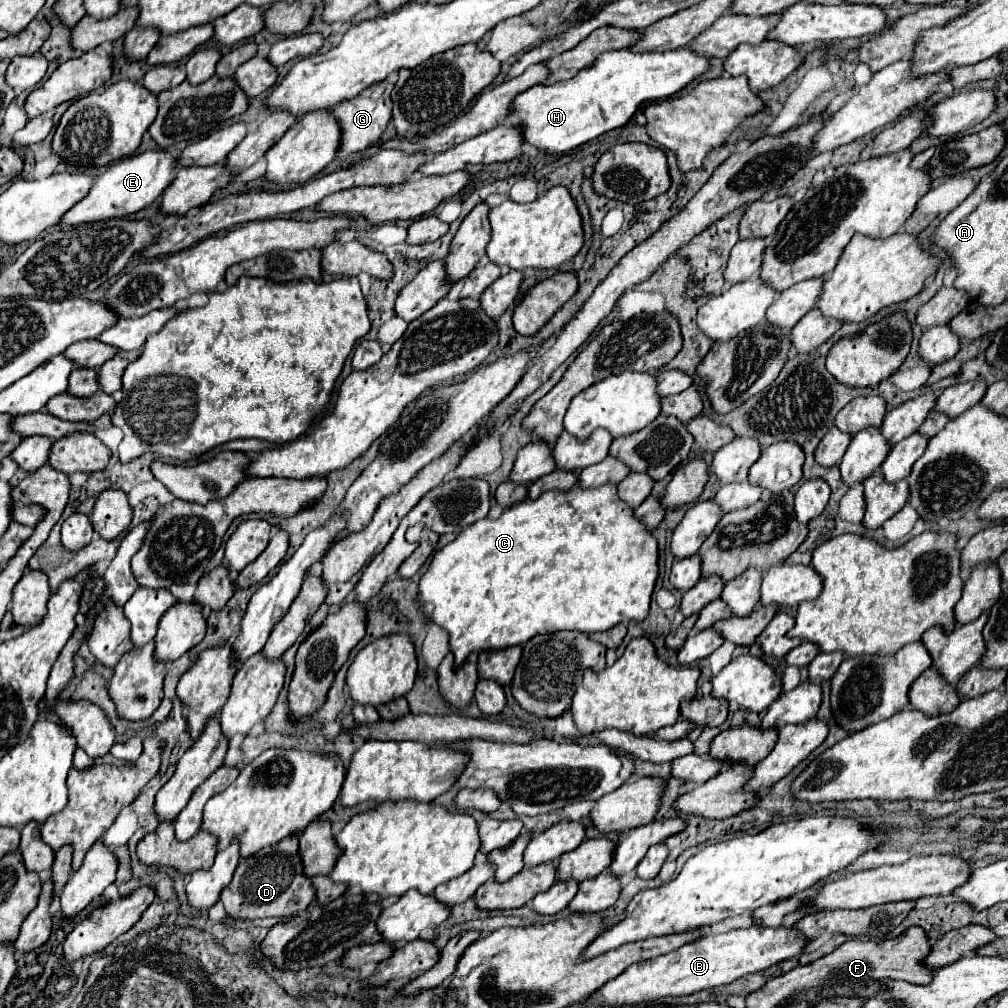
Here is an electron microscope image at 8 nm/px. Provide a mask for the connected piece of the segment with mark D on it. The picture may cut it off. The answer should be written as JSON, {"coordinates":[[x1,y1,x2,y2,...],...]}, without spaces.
{"coordinates":[[290,835,290,839,282,839,282,843,276,843,274,847,256,851,250,859,242,859,234,871,232,883,222,891,220,901,232,919,258,919,292,917,294,913,302,913,314,897,316,891,310,877,304,875,302,859,298,853,298,835]]}

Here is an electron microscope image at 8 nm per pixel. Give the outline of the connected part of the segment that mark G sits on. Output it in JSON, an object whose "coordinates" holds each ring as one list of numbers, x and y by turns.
{"coordinates":[[384,79,382,83,374,83,374,87,366,87,366,91,362,91,358,99,346,99,346,103,338,103,338,107,334,107,334,115,338,117,342,127,342,145,338,151,340,159,362,153,370,145,378,143,382,131,386,129,392,117,392,97,390,97,392,89,394,89,394,81]]}

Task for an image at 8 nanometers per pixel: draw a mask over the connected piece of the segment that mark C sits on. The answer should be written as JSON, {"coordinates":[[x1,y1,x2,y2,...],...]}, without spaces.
{"coordinates":[[606,483,596,489,582,489,580,485,572,487,572,491,546,491,536,501,524,499,516,505,510,505,504,509,504,513,498,519,482,519,474,525,466,527,452,543,448,543,444,549,440,549,434,555,434,561,430,563,428,571,420,579,420,603,432,603,434,611,430,615,432,623,438,627,444,627,450,633,450,651,454,653,454,663,460,667,466,657,472,651,484,651,484,649,504,649,512,645,524,645,528,639,532,639,538,633,556,633,556,631,608,631,610,627,622,623,622,621,642,621,648,615,652,591,658,579,658,541,648,531,646,523,642,523,638,517,634,517,634,509,630,509,624,501,618,499,618,485]]}

